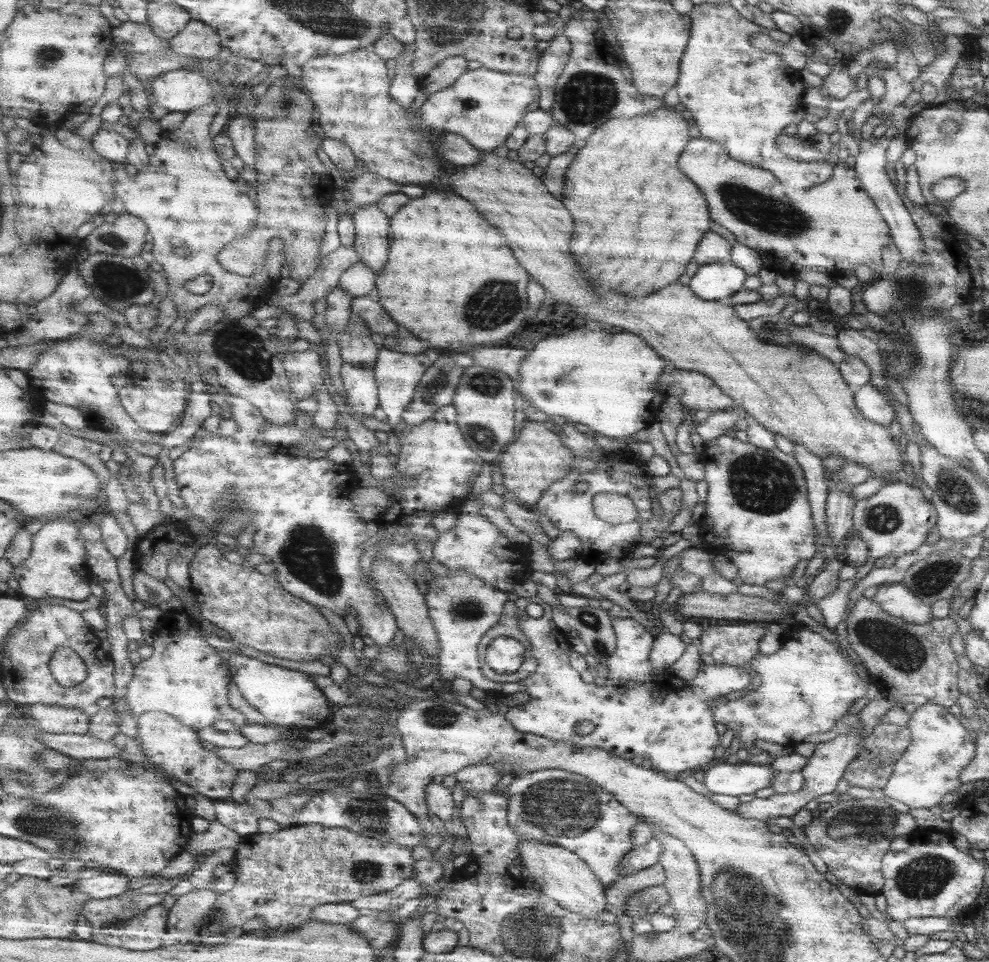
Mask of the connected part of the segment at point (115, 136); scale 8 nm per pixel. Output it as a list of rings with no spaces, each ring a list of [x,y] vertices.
[[[99,130],[93,138],[91,138],[93,148],[107,158],[109,162],[113,162],[117,168],[127,164],[127,156],[131,152],[131,144],[127,138],[123,138],[117,130]]]

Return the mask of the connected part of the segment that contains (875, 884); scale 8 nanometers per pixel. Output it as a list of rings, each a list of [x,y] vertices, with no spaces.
[[[845,796],[837,798],[829,806],[829,810],[821,812],[801,830],[807,842],[815,848],[817,856],[825,862],[829,874],[837,878],[837,882],[857,890],[859,894],[875,896],[883,888],[883,856],[891,852],[891,842],[897,836],[907,836],[915,830],[915,822],[909,814],[893,810],[889,802],[881,800],[879,796],[873,796],[869,800],[855,800]]]

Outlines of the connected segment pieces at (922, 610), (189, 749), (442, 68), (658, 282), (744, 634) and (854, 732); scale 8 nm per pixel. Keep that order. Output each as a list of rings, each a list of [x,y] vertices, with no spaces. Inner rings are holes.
[[[903,584],[877,588],[873,596],[873,604],[883,608],[889,616],[901,618],[909,624],[929,624],[931,620],[935,620],[931,614],[931,604],[923,604]]]
[[[153,710],[139,718],[139,740],[141,740],[141,746],[147,754],[147,758],[155,766],[165,770],[169,776],[173,776],[175,780],[185,782],[197,794],[201,794],[213,802],[231,800],[231,790],[233,790],[239,770],[235,766],[227,764],[225,760],[221,760],[217,752],[205,750],[199,742],[201,738],[195,728],[185,726],[181,720],[177,720],[171,714]]]
[[[455,56],[455,58],[447,58],[445,62],[441,62],[437,68],[433,68],[425,80],[423,80],[423,90],[421,94],[433,96],[445,88],[451,88],[463,74],[467,74],[467,60],[463,56]]]
[[[661,108],[661,110],[649,112],[649,114],[635,116],[631,120],[609,120],[589,138],[587,146],[583,146],[579,150],[579,158],[571,166],[569,180],[567,180],[567,200],[563,200],[563,202],[567,204],[567,208],[571,208],[571,212],[575,212],[575,256],[579,256],[579,260],[583,260],[583,266],[587,268],[587,272],[591,272],[591,278],[599,280],[599,292],[603,292],[603,296],[615,296],[613,292],[653,294],[653,292],[677,282],[685,274],[687,266],[695,260],[695,254],[699,252],[699,246],[705,240],[705,236],[711,232],[711,220],[713,220],[711,204],[709,204],[707,196],[703,194],[703,190],[691,178],[687,178],[679,168],[679,158],[681,158],[685,146],[689,144],[689,140],[691,140],[689,122],[683,118],[683,114],[677,110]]]
[[[749,622],[749,624],[735,624],[735,626],[705,626],[701,640],[703,640],[703,654],[711,656],[715,664],[729,664],[733,668],[747,668],[759,656],[759,644],[767,634],[767,622]]]
[[[859,726],[851,728],[847,734],[843,736],[837,736],[829,742],[823,742],[815,748],[815,752],[811,754],[811,758],[807,760],[805,768],[801,770],[801,776],[803,776],[803,786],[797,790],[797,792],[791,792],[791,794],[771,794],[769,798],[753,798],[751,802],[743,802],[739,804],[733,814],[743,818],[743,820],[761,820],[761,822],[769,822],[771,818],[779,818],[779,816],[787,816],[787,818],[793,818],[795,812],[799,812],[801,808],[807,806],[807,802],[811,800],[817,800],[825,794],[835,794],[835,786],[837,782],[843,778],[845,774],[845,768],[851,764],[851,760],[859,754],[863,742],[859,742]]]

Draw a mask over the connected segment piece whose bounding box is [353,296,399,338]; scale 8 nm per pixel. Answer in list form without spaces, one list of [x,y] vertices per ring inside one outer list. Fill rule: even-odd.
[[[375,296],[355,298],[353,310],[355,310],[355,314],[359,314],[359,316],[367,322],[367,326],[369,326],[373,332],[377,332],[377,334],[381,334],[381,336],[385,336],[385,338],[397,336],[397,334],[395,334],[395,332],[399,330],[397,322],[383,310],[383,306],[379,304],[379,300],[377,300]]]

